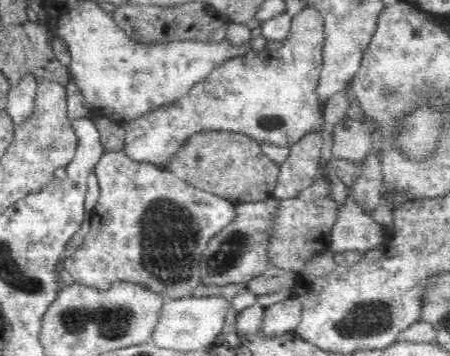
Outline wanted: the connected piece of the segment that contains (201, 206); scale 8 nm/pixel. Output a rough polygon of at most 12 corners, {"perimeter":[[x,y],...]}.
{"perimeter":[[105,152],[91,228],[62,267],[192,297],[235,204]]}

